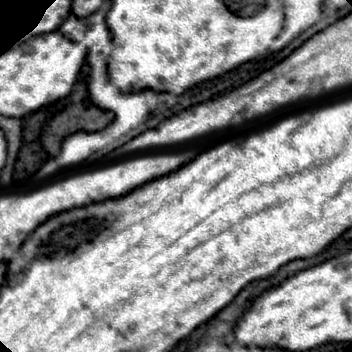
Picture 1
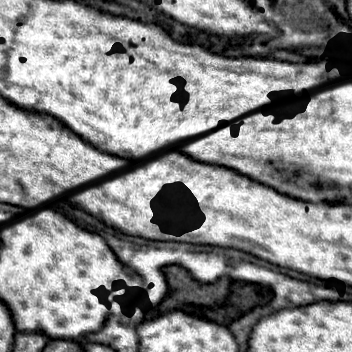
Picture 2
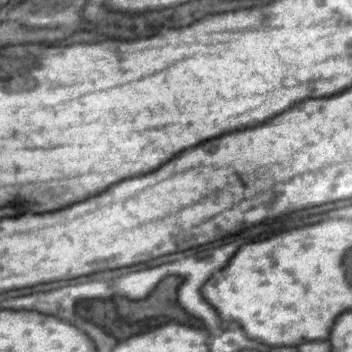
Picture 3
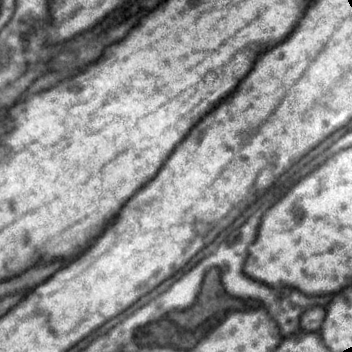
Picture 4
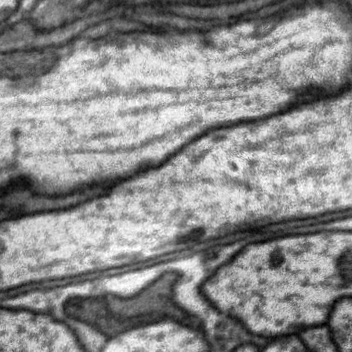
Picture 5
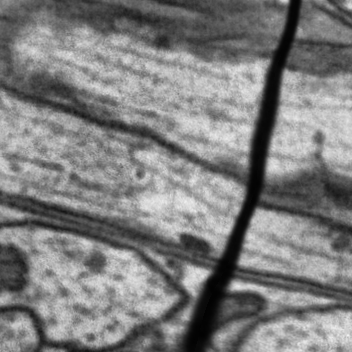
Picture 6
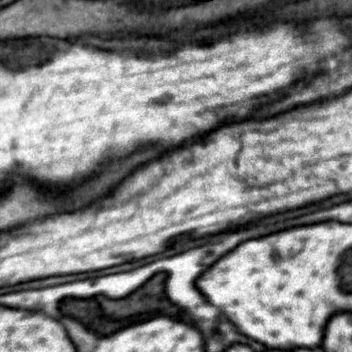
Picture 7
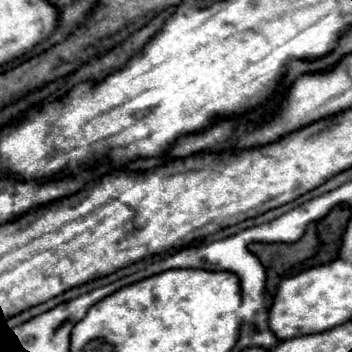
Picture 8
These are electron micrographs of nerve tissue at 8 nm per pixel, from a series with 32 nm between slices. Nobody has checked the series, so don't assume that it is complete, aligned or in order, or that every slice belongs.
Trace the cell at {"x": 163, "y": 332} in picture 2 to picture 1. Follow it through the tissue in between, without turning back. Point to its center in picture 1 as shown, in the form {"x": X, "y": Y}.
{"x": 26, "y": 77}

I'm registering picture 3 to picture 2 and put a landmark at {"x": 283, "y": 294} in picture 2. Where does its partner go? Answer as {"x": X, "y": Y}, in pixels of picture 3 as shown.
{"x": 65, "y": 305}

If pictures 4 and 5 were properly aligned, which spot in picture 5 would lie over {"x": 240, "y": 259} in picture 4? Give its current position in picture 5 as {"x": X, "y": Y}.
{"x": 207, "y": 275}

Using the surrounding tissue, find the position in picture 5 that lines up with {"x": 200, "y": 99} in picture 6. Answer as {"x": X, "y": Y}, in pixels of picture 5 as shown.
{"x": 168, "y": 90}

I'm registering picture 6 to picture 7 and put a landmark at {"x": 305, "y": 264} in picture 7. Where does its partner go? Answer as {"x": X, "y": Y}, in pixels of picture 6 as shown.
{"x": 61, "y": 265}

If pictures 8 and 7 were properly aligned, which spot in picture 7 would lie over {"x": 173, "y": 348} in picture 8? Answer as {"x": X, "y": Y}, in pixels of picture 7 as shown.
{"x": 287, "y": 308}

